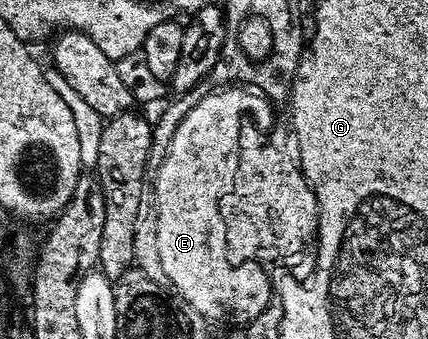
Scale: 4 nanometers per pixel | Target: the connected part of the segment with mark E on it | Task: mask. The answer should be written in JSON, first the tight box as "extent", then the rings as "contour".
{"extent":[153,87,271,323],"contour":[[[217,87],[209,92],[203,99],[199,99],[199,103],[195,103],[195,107],[191,107],[191,111],[187,111],[187,115],[179,123],[179,127],[175,127],[175,135],[171,139],[171,143],[165,152],[165,158],[156,166],[157,178],[153,181],[153,201],[155,212],[158,215],[158,235],[157,235],[157,250],[159,251],[159,263],[165,272],[164,280],[168,282],[179,296],[188,303],[192,312],[206,317],[213,323],[251,323],[260,315],[270,303],[271,294],[269,294],[269,277],[264,268],[258,265],[256,261],[245,261],[241,265],[232,265],[232,263],[225,257],[225,235],[221,223],[221,211],[219,208],[219,193],[216,193],[213,188],[217,185],[217,160],[220,159],[224,153],[230,155],[238,152],[238,145],[240,143],[240,135],[243,132],[243,125],[241,120],[248,115],[252,109],[261,109],[267,105],[266,98],[260,92],[254,91],[249,87]]]}

